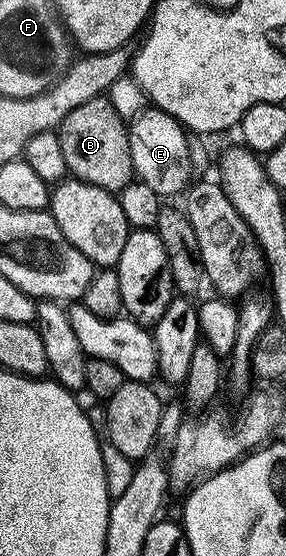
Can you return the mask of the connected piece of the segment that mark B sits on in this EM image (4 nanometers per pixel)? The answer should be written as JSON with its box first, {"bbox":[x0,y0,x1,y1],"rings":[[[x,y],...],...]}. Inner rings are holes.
{"bbox":[58,95,134,194],"rings":[[[107,95],[96,96],[77,106],[58,127],[62,158],[66,158],[69,177],[118,194],[134,179],[130,158],[130,138],[125,117],[114,110]]]}

